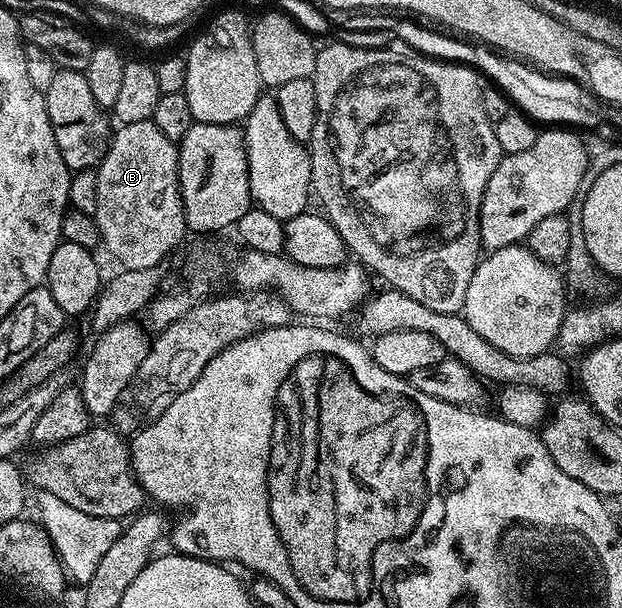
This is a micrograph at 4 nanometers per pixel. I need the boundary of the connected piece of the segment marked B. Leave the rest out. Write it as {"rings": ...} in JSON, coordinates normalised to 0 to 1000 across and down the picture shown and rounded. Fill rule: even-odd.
{"rings":[[[249,202],[196,204],[180,219],[178,238],[156,275],[156,342],[153,367],[159,372],[164,403],[199,444],[251,441],[256,429],[302,383],[294,324],[288,314],[288,243],[259,219]]]}

